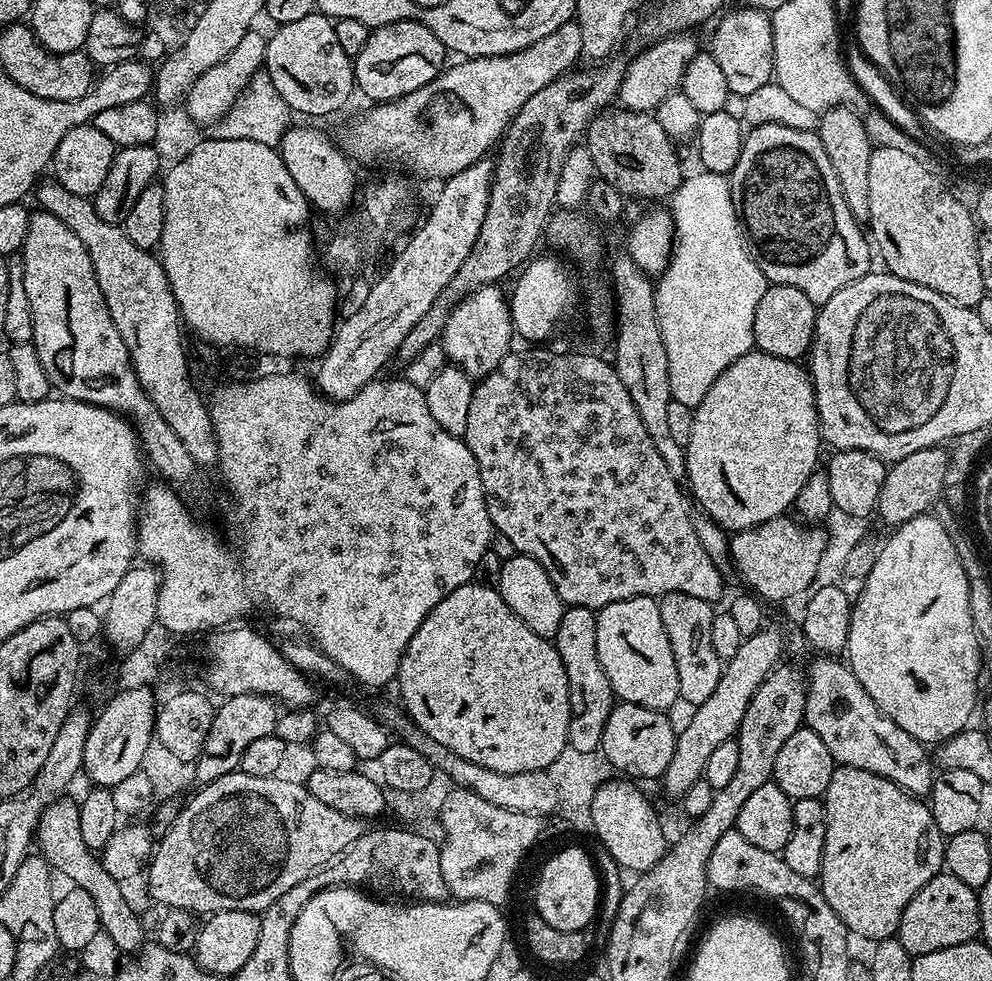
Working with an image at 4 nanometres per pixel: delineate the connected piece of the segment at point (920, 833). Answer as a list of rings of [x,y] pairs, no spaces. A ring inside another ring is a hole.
[[[837,767],[835,774],[830,778],[830,786],[826,786],[822,797],[824,809],[826,810],[826,846],[822,846],[822,870],[818,877],[818,885],[821,893],[825,896],[830,909],[834,910],[838,918],[842,920],[853,937],[861,936],[864,940],[877,942],[895,937],[900,930],[902,914],[906,906],[910,906],[910,898],[930,882],[944,868],[944,841],[945,837],[940,835],[938,826],[932,817],[932,809],[923,799],[911,796],[904,792],[897,784],[882,778],[878,774],[870,774],[870,770],[858,770],[857,768]]]

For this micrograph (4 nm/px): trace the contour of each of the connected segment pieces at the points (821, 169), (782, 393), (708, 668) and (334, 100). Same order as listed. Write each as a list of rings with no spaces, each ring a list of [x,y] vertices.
[[[768,126],[763,131],[749,131],[743,137],[741,156],[730,173],[730,179],[734,206],[742,217],[749,249],[769,285],[794,286],[802,290],[810,302],[819,306],[834,298],[838,290],[868,275],[873,267],[872,256],[874,260],[869,237],[852,216],[846,198],[843,197],[838,174],[834,172],[815,131],[779,126]]]
[[[759,350],[748,352],[742,358],[738,358],[738,362],[726,366],[726,370],[722,370],[722,374],[718,374],[714,386],[710,386],[710,390],[706,390],[706,398],[702,398],[702,402],[693,411],[692,417],[694,418],[694,431],[690,433],[690,442],[686,446],[685,454],[686,484],[692,487],[693,497],[691,496],[691,499],[693,501],[696,499],[700,503],[699,511],[729,533],[745,532],[747,528],[756,528],[762,522],[770,522],[775,516],[785,515],[795,505],[802,485],[806,483],[806,478],[810,478],[810,474],[818,467],[816,459],[820,456],[820,448],[822,449],[820,419],[816,409],[816,395],[812,378],[803,363],[775,357]]]
[[[671,592],[659,597],[662,626],[666,626],[666,638],[670,638],[670,650],[674,650],[674,662],[678,666],[678,690],[680,698],[696,705],[706,702],[718,687],[722,662],[714,654],[710,642],[710,622],[714,615],[713,605],[690,594]]]
[[[319,11],[306,14],[306,18],[298,18],[298,22],[286,22],[275,29],[273,36],[267,37],[268,45],[264,55],[264,68],[274,82],[274,87],[282,94],[286,106],[293,113],[301,112],[304,116],[328,116],[336,112],[348,99],[356,88],[356,70],[353,57],[342,50],[338,42],[335,23]]]

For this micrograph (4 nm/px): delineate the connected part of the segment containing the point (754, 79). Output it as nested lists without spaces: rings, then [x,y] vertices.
[[[737,6],[733,12],[727,12],[725,11],[715,21],[717,24],[716,29],[712,32],[710,51],[714,62],[718,62],[722,75],[726,78],[729,93],[746,97],[754,90],[769,84],[774,76],[775,52],[772,17],[769,13],[763,12],[761,8],[743,6]]]

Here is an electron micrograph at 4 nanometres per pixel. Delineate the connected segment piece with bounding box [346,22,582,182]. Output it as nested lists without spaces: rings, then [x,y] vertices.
[[[576,23],[558,26],[554,34],[546,34],[542,42],[523,48],[509,56],[474,56],[461,59],[460,64],[445,67],[426,86],[414,90],[397,100],[385,100],[371,105],[372,109],[348,132],[346,152],[353,161],[364,164],[397,164],[416,176],[425,176],[428,180],[443,182],[466,166],[485,159],[497,147],[498,141],[508,131],[508,125],[526,106],[526,98],[538,94],[542,86],[550,86],[558,77],[577,67],[582,56],[580,46],[580,28]]]

